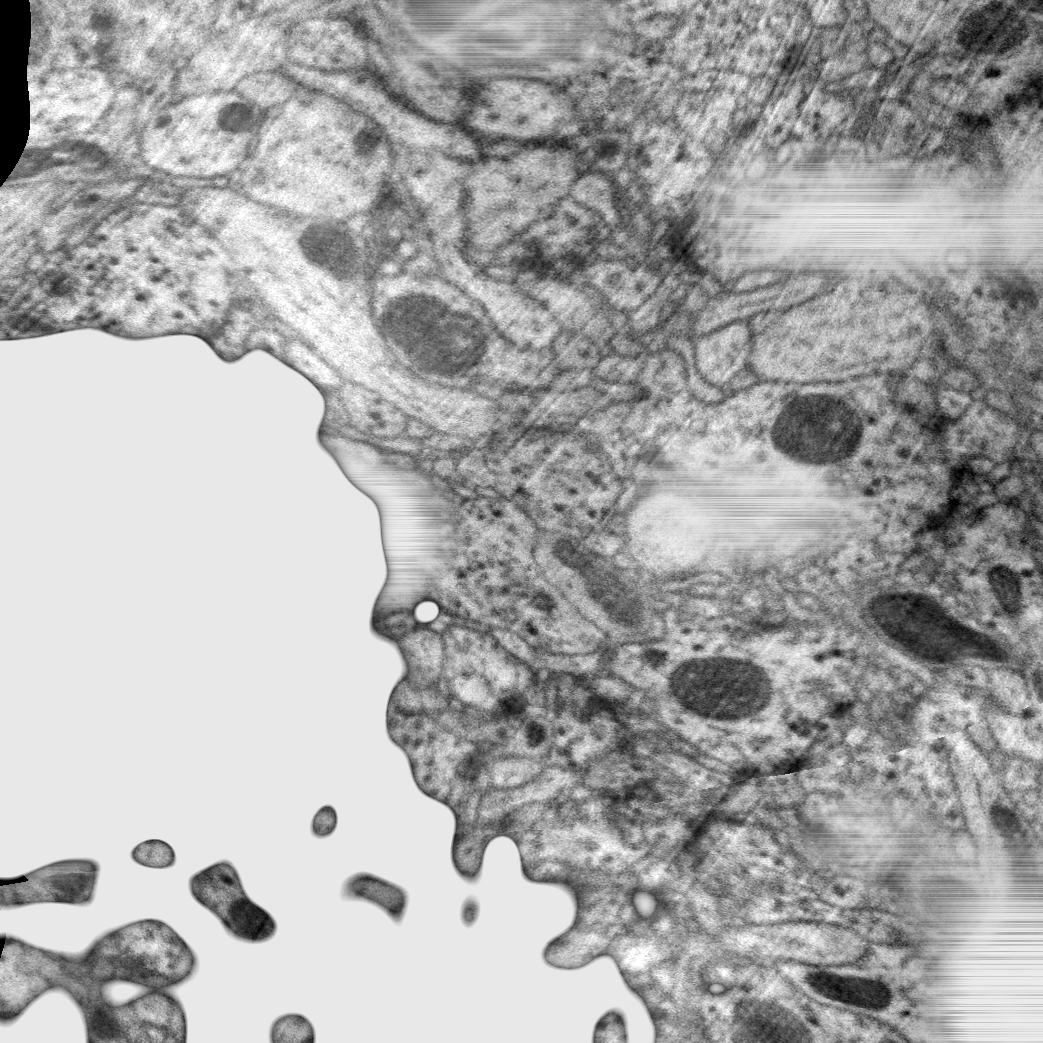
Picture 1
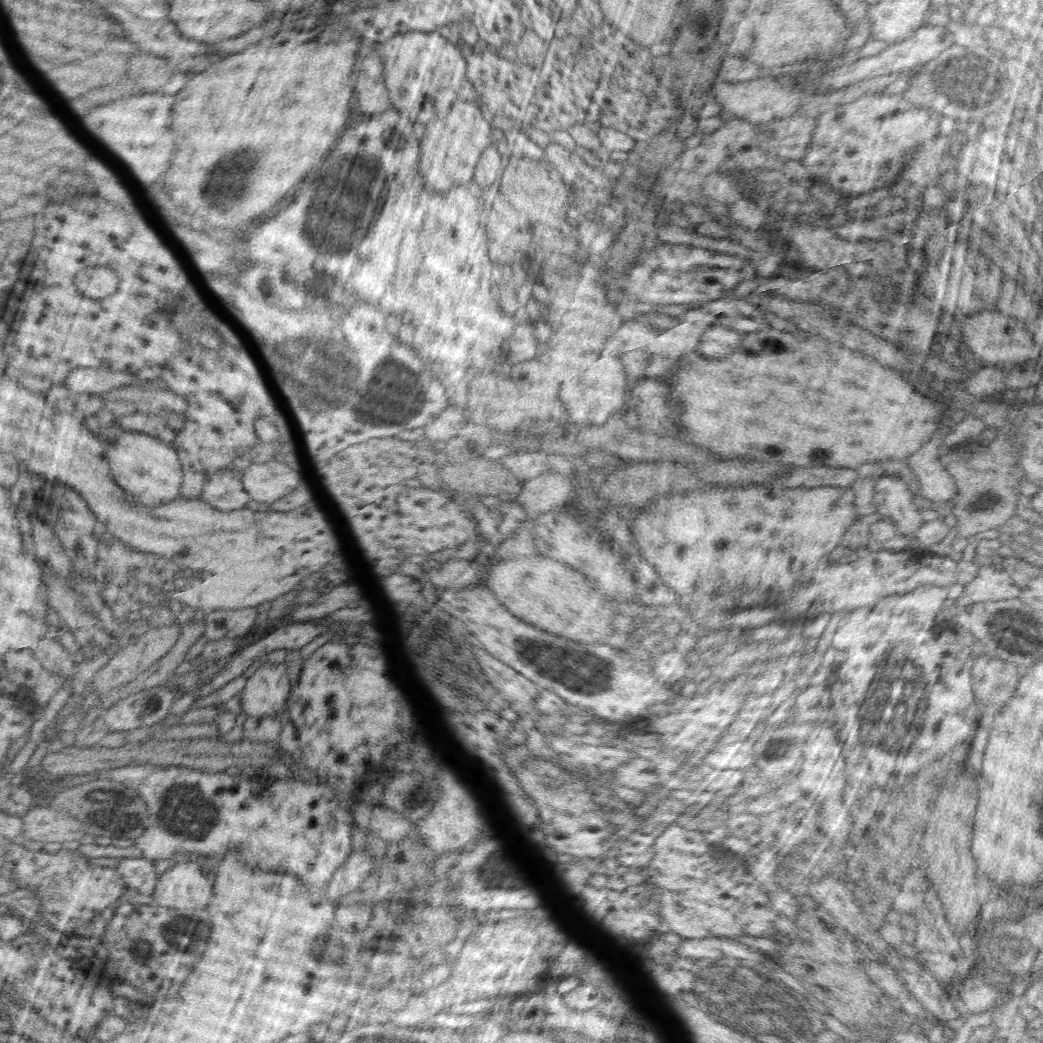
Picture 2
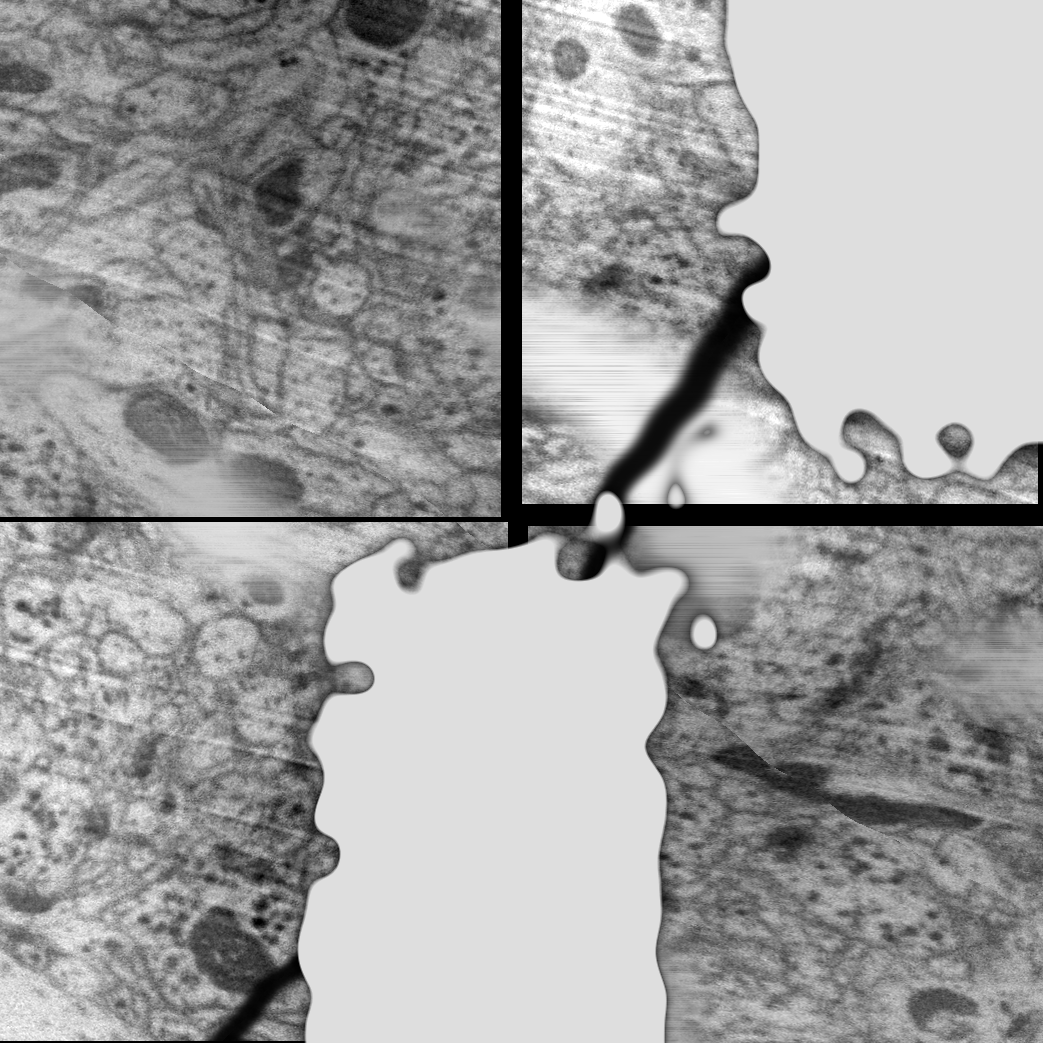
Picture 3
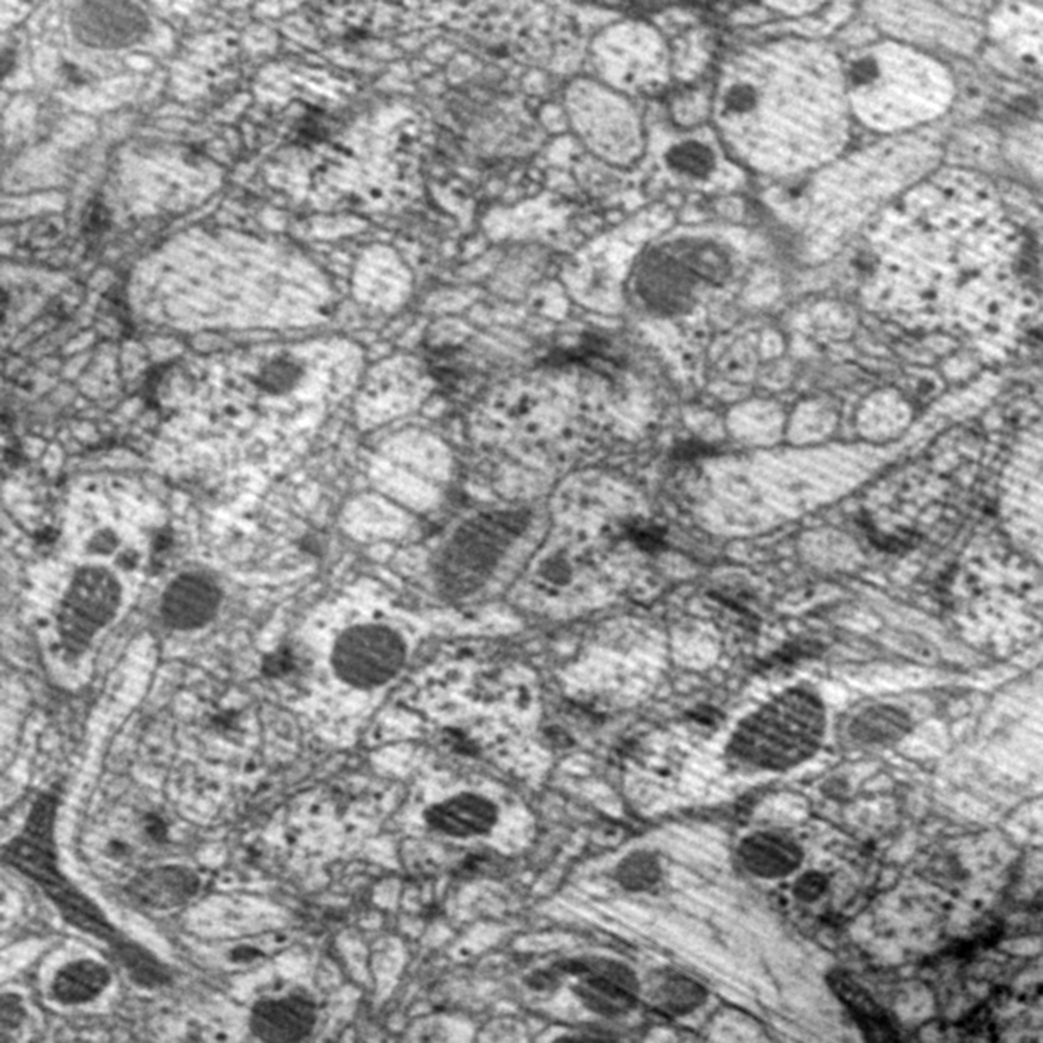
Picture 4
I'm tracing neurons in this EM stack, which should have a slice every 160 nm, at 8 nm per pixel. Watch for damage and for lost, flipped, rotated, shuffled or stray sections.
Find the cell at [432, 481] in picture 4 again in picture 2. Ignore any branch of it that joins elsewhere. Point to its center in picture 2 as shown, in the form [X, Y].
[552, 598]

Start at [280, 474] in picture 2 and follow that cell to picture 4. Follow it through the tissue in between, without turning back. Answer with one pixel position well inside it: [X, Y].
[757, 424]

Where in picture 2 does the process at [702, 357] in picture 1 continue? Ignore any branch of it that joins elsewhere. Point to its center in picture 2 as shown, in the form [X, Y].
[593, 385]

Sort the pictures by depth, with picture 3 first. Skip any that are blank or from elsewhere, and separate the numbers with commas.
3, 1, 4, 2

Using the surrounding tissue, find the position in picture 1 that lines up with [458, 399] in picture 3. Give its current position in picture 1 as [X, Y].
[636, 237]

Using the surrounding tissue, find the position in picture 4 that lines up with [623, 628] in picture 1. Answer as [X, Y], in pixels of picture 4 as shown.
[465, 593]

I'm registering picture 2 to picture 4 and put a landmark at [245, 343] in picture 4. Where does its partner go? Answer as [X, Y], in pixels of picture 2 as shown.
[754, 478]

